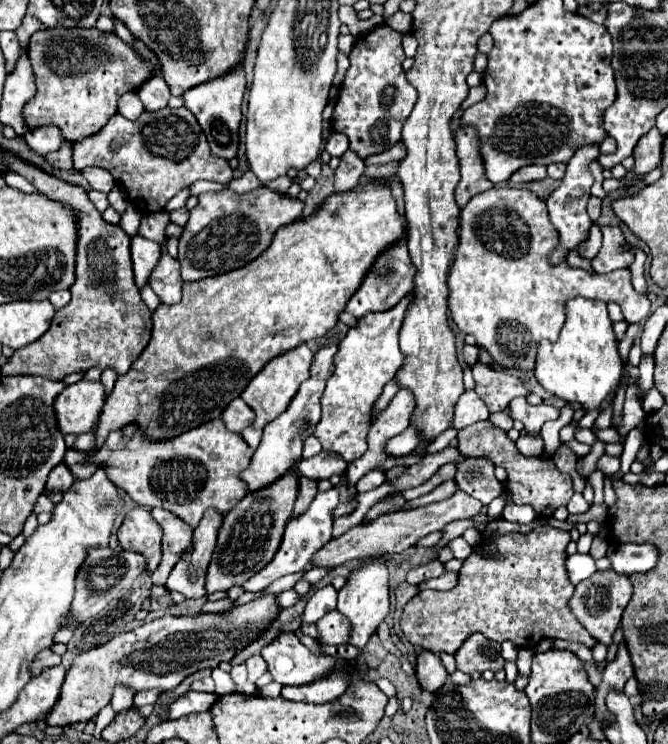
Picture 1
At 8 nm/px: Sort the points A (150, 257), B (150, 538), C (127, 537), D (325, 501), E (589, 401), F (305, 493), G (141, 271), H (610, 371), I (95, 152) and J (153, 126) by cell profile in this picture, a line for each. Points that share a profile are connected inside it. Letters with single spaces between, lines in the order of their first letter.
A G
B C
D
E H
F
I J

